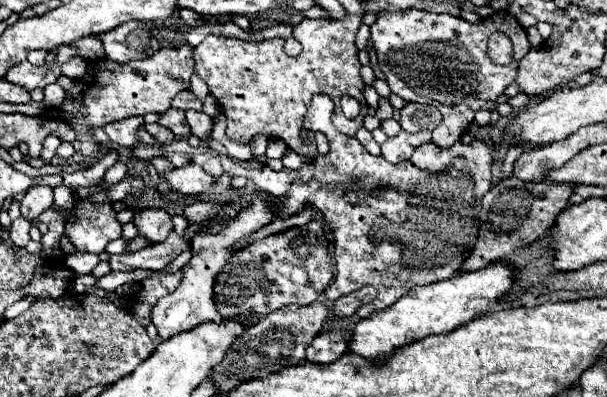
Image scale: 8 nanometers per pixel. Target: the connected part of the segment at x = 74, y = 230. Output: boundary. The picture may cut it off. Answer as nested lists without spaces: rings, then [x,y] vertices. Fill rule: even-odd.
[[[72,187],[72,207],[64,209],[60,205],[52,205],[52,209],[62,217],[64,221],[64,237],[70,239],[76,251],[88,251],[88,253],[102,253],[106,245],[118,237],[122,237],[122,225],[116,219],[116,211],[112,207],[112,201],[104,203],[92,203],[90,197],[80,197],[76,193],[76,187]]]

